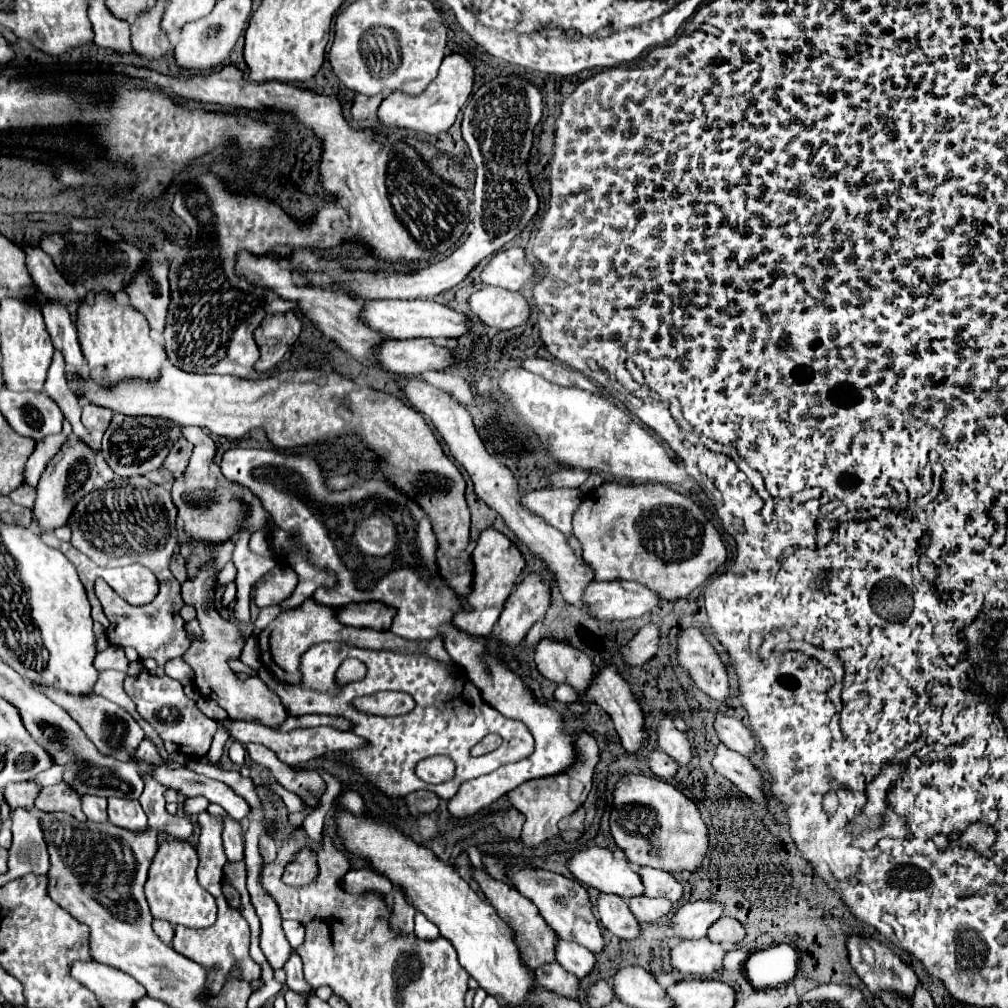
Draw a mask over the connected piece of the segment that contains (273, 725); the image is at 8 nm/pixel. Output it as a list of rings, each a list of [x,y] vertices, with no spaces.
[[[210,559],[200,567],[200,571],[194,579],[186,579],[182,583],[182,599],[186,605],[196,609],[196,619],[202,629],[200,637],[194,633],[188,633],[190,647],[188,647],[186,655],[182,655],[182,659],[192,667],[194,683],[196,683],[200,695],[204,699],[216,701],[222,709],[228,711],[230,719],[242,719],[242,721],[264,725],[268,729],[278,731],[278,727],[288,719],[280,697],[258,677],[251,676],[244,681],[238,679],[236,673],[232,671],[232,667],[228,665],[230,659],[240,659],[242,649],[246,645],[246,637],[242,635],[242,631],[238,629],[238,625],[232,619],[224,619],[222,615],[218,615],[216,601],[214,601],[216,575],[218,573]]]

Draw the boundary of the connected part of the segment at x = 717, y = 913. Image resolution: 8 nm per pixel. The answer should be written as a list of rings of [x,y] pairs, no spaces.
[[[708,899],[688,901],[670,919],[670,929],[680,939],[702,939],[708,927],[722,917],[722,907]]]

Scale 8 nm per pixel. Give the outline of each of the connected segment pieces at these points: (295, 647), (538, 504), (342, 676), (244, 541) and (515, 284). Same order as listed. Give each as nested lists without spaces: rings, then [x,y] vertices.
[[[312,597],[306,599],[300,607],[296,609],[288,609],[282,611],[260,635],[258,635],[258,645],[262,651],[262,663],[282,681],[288,681],[292,685],[300,685],[302,683],[302,673],[300,673],[300,659],[302,655],[316,643],[324,643],[324,641],[338,641],[338,643],[346,643],[346,645],[356,645],[362,649],[374,650],[393,650],[403,654],[425,654],[432,659],[438,657],[440,663],[446,664],[450,669],[456,667],[456,663],[450,659],[442,637],[436,639],[410,640],[398,637],[391,640],[386,633],[381,633],[370,628],[355,628],[342,625],[338,621],[338,611],[334,607],[326,607],[316,603]]]
[[[536,489],[522,495],[520,505],[534,515],[542,517],[548,525],[562,531],[566,537],[572,535],[572,513],[580,505],[580,491],[578,489]]]
[[[346,659],[338,668],[335,675],[336,682],[340,685],[362,680],[367,669],[364,663],[358,659]]]
[[[244,529],[240,533],[240,537],[236,539],[236,547],[234,547],[234,565],[238,569],[236,575],[236,587],[238,587],[238,595],[236,595],[236,605],[234,605],[234,615],[238,621],[248,623],[250,621],[250,593],[252,593],[252,585],[256,583],[258,577],[262,577],[266,571],[270,571],[276,561],[268,559],[268,557],[258,557],[252,555],[248,549],[248,539],[250,539],[250,529]]]
[[[520,247],[494,253],[480,275],[486,285],[502,287],[506,291],[518,291],[530,277],[532,265],[526,261],[524,249]]]

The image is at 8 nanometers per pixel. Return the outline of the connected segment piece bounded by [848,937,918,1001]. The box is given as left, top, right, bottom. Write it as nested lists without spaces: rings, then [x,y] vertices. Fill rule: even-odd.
[[[858,937],[848,939],[848,953],[850,953],[850,965],[854,967],[856,975],[864,981],[868,991],[872,995],[878,995],[880,991],[898,993],[904,999],[912,1001],[914,991],[918,987],[918,977],[914,971],[900,961],[898,955],[890,951],[888,945],[874,943],[874,963],[868,965],[862,959],[860,953],[860,941]]]

